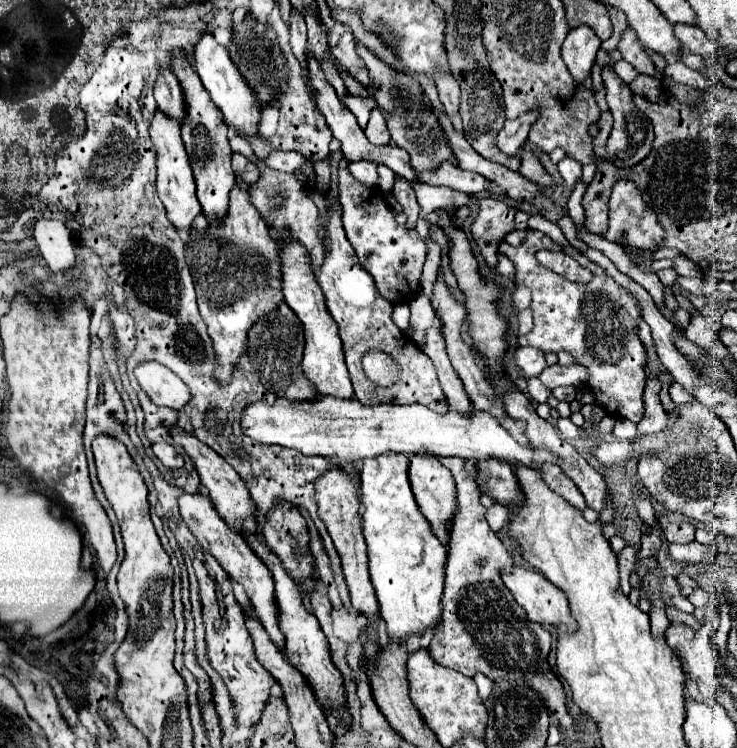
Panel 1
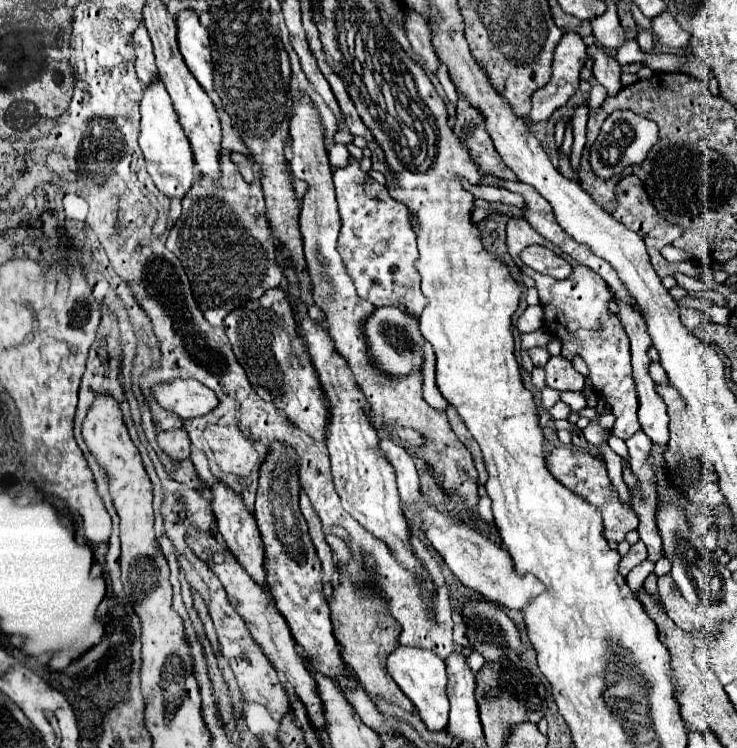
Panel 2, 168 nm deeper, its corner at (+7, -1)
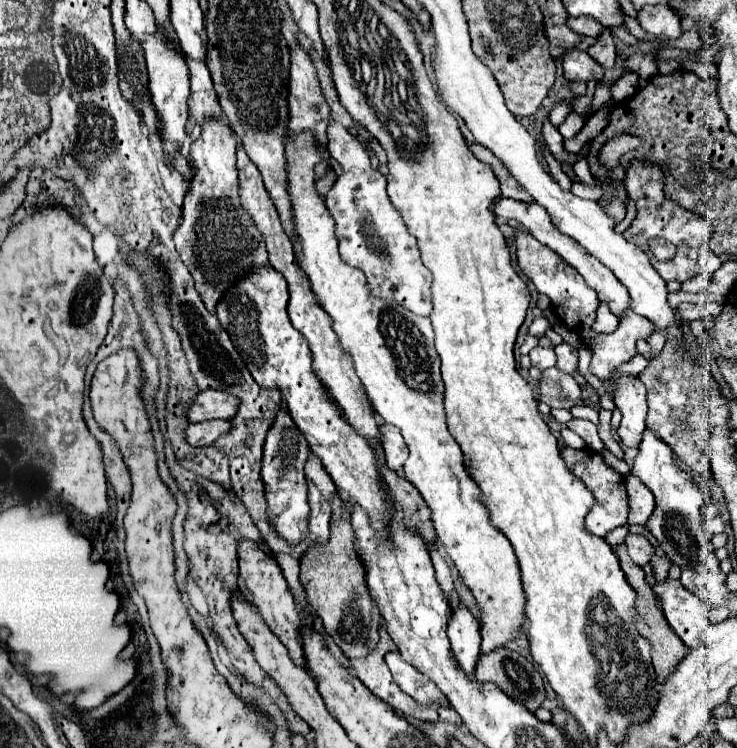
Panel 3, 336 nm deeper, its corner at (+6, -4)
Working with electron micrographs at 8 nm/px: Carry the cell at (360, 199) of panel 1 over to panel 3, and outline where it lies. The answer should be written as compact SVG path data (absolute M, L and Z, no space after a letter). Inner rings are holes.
M338 121L328 123L328 153L340 163L342 175L326 195L326 207L336 221L340 255L352 267L366 273L376 297L390 297L416 315L432 313L432 273L420 261L418 241L408 233L400 211L386 195L386 177L372 169L368 149Z

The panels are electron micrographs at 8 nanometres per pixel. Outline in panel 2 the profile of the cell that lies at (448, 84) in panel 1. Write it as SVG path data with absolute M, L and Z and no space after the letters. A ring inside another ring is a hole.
M407 8L407 38L409 38L411 46L413 46L413 52L423 56L425 66L431 72L437 72L439 60L437 60L437 54L435 54L433 44L431 44L429 26L415 10L409 10L409 8Z

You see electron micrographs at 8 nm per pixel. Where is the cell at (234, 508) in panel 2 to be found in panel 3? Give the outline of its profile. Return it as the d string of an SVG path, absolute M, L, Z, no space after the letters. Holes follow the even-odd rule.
M244 541L238 547L238 557L240 557L240 579L246 583L248 591L252 593L252 605L256 605L262 619L270 627L270 631L286 645L292 661L306 669L308 663L304 661L304 647L302 647L302 637L300 637L300 611L294 603L294 597L282 575L282 569L278 567L272 555L268 555L266 551L260 551L250 541Z

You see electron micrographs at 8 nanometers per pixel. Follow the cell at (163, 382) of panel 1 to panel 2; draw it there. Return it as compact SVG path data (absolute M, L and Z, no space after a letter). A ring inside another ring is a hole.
M169 380L169 382L161 382L157 386L151 388L151 396L159 402L159 406L163 406L169 412L175 412L179 418L197 418L207 414L209 410L213 410L217 406L217 396L213 390L209 390L207 386L203 386L197 380Z

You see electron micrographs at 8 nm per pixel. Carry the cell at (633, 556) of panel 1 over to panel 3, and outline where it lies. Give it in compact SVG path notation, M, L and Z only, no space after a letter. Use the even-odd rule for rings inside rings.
M628 533L626 535L626 547L628 547L628 555L632 557L632 561L640 567L644 567L654 555L654 547L642 535Z

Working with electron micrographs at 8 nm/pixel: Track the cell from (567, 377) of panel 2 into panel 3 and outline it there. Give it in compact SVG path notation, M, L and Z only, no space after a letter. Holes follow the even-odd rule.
M560 343L560 345L554 347L554 351L558 355L558 365L556 367L566 371L566 373L570 373L580 385L584 385L586 379L576 373L576 367L578 367L578 349L574 349L570 343Z

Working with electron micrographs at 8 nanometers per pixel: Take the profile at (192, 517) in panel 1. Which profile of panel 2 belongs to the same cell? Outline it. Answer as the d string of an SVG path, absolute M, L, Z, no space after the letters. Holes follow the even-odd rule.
M193 530L187 538L187 544L189 548L197 554L197 558L201 558L215 574L217 578L221 580L221 584L225 586L227 590L227 596L233 604L233 608L237 610L237 614L247 622L247 628L253 636L253 640L261 646L263 654L271 660L271 664L277 668L277 672L281 672L285 676L285 680L289 682L289 686L295 690L295 694L299 694L301 702L305 704L307 712L309 712L309 718L313 722L313 726L323 732L323 706L321 706L321 700L319 700L319 694L317 694L317 686L313 682L313 678L309 676L305 664L303 664L303 658L297 654L295 650L295 640L291 636L291 630L289 630L289 624L285 622L285 618L281 616L281 612L277 610L271 594L261 586L257 584L249 574L247 570L241 568L239 560L225 548L223 542L219 542L213 534L203 534L201 530Z

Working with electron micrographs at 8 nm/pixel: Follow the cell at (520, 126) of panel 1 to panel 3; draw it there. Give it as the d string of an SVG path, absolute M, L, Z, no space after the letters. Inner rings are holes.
M572 49L564 55L562 59L564 65L564 77L568 81L590 81L596 79L600 81L604 77L604 69L586 53L580 49Z

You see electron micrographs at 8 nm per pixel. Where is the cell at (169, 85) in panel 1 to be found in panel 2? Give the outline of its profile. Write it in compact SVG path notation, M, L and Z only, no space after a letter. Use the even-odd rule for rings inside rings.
M139 26L133 34L135 34L133 42L135 42L135 50L137 50L137 60L135 60L137 74L139 74L139 78L145 86L151 86L153 82L159 80L159 70L157 70L157 64L155 64L151 40L147 36L145 26Z

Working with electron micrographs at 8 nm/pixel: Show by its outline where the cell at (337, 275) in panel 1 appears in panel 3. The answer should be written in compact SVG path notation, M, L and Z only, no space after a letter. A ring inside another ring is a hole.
M296 41L292 47L292 55L290 55L290 91L288 91L288 109L290 109L290 133L300 133L300 131L314 131L320 145L326 145L326 127L328 127L328 119L330 119L330 107L324 99L324 93L320 89L318 77L316 77L316 69L312 65L310 55L300 47L300 43Z

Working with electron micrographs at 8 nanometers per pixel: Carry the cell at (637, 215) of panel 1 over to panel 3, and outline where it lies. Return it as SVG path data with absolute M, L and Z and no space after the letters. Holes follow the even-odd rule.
M632 159L630 165L626 167L624 187L626 187L628 195L634 199L636 209L638 209L638 215L632 221L632 225L626 229L624 237L628 241L632 241L636 247L644 249L644 253L648 253L648 239L652 239L652 237L668 239L670 243L674 243L680 249L676 249L674 259L670 259L668 263L660 263L658 259L654 259L650 255L650 261L652 261L654 269L660 273L660 277L664 281L676 279L676 281L684 283L684 281L692 279L698 273L696 271L698 269L698 249L710 241L712 225L704 217L700 217L692 211L686 211L684 207L680 207L674 201L664 197L664 171L656 163Z

